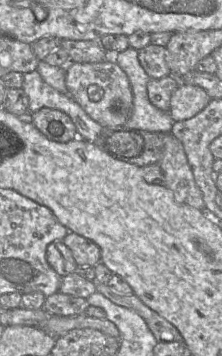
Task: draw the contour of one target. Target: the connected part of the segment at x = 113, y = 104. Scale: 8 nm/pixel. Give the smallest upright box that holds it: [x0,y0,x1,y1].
[65,56,133,128]

